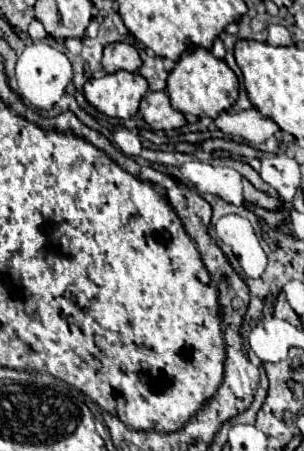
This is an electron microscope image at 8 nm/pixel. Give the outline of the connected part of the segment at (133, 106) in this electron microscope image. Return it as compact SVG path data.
M114 72L102 78L90 78L84 84L86 100L106 116L130 118L138 112L148 82L138 72Z

